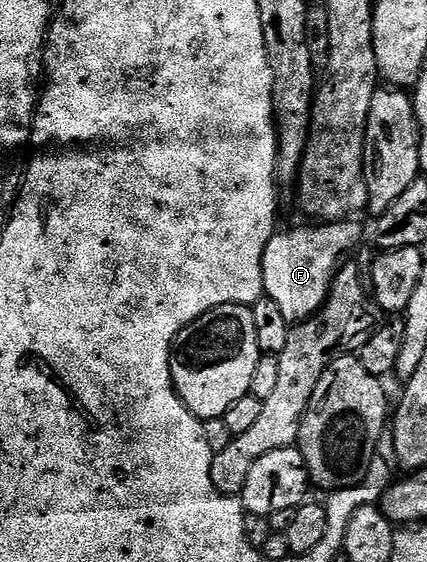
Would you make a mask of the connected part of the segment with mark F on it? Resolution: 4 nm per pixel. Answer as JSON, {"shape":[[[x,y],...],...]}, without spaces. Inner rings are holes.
{"shape":[[[345,219],[331,223],[308,223],[312,225],[300,225],[297,229],[277,231],[266,243],[264,258],[262,259],[262,275],[264,276],[265,294],[272,300],[276,300],[279,310],[290,323],[299,323],[311,317],[320,309],[328,297],[328,289],[332,285],[332,278],[341,264],[343,253],[348,253],[360,241],[359,220]]]}

